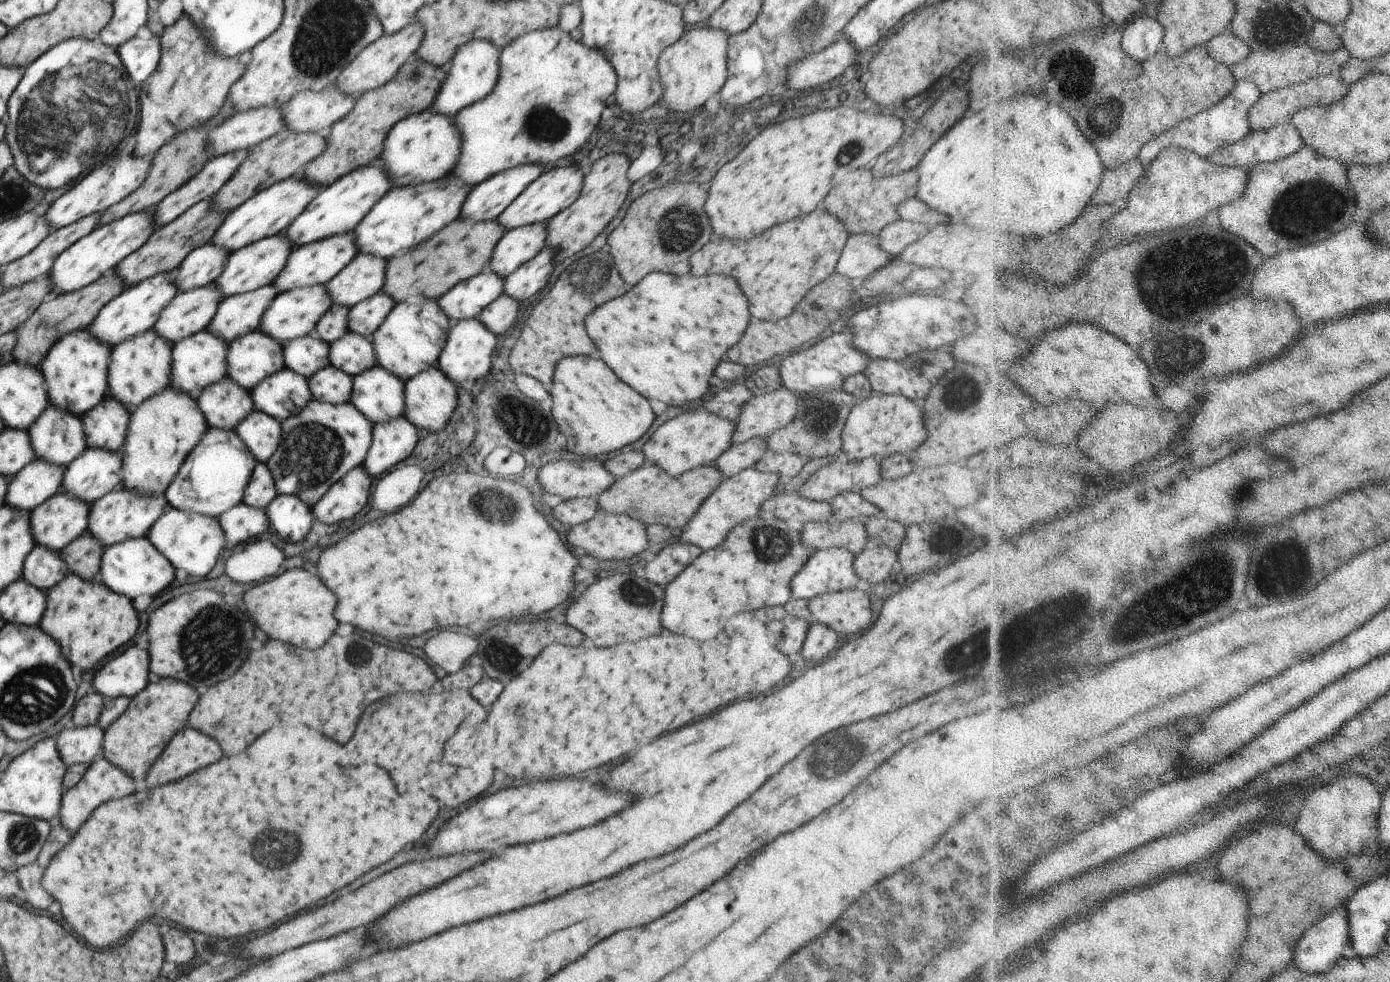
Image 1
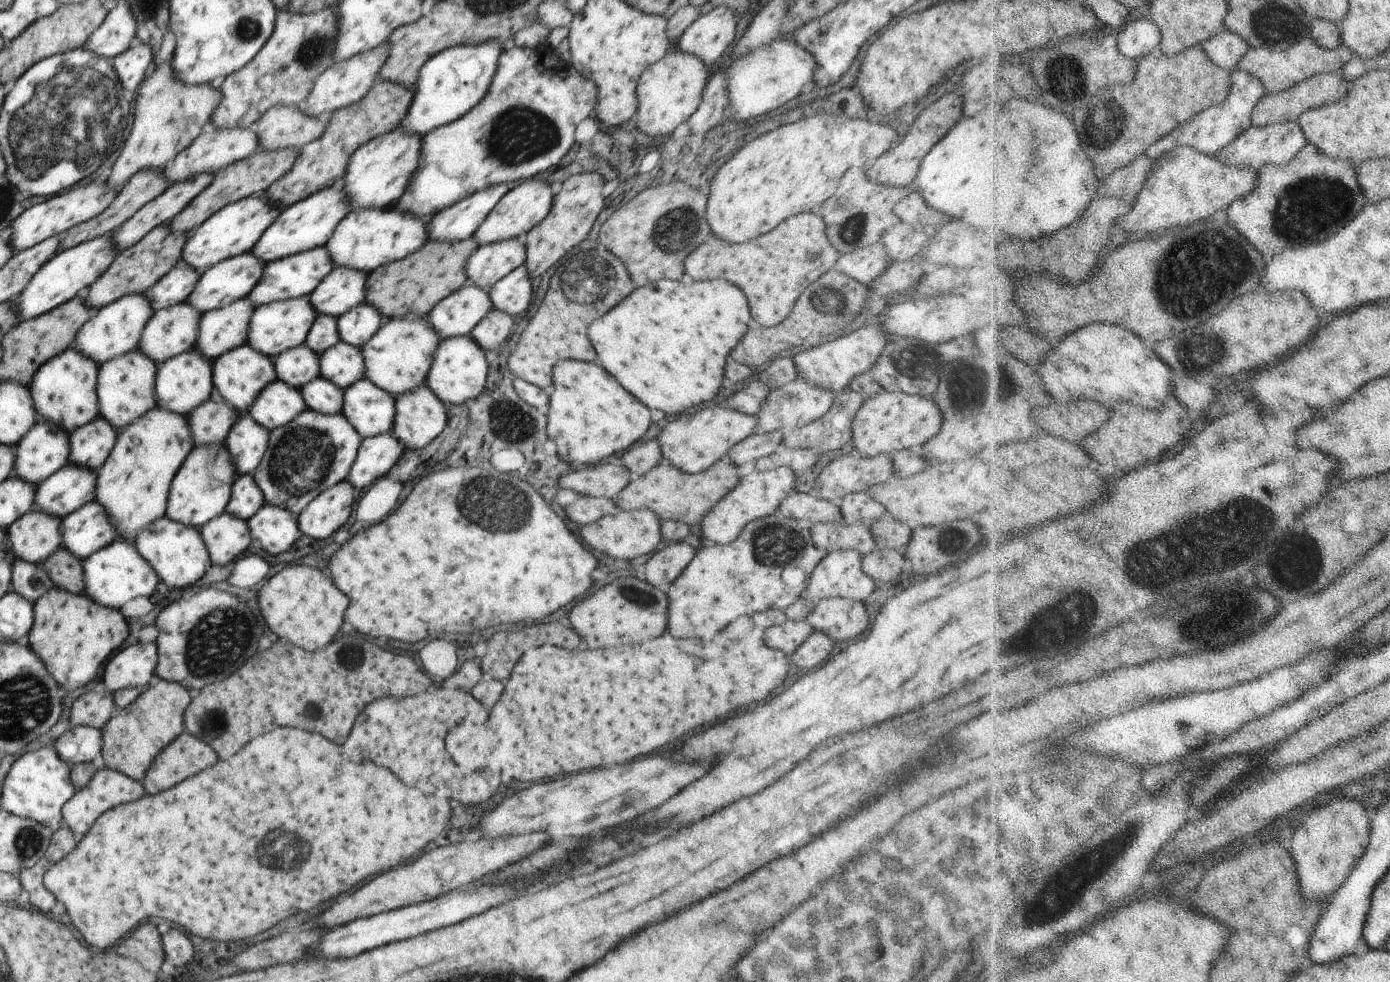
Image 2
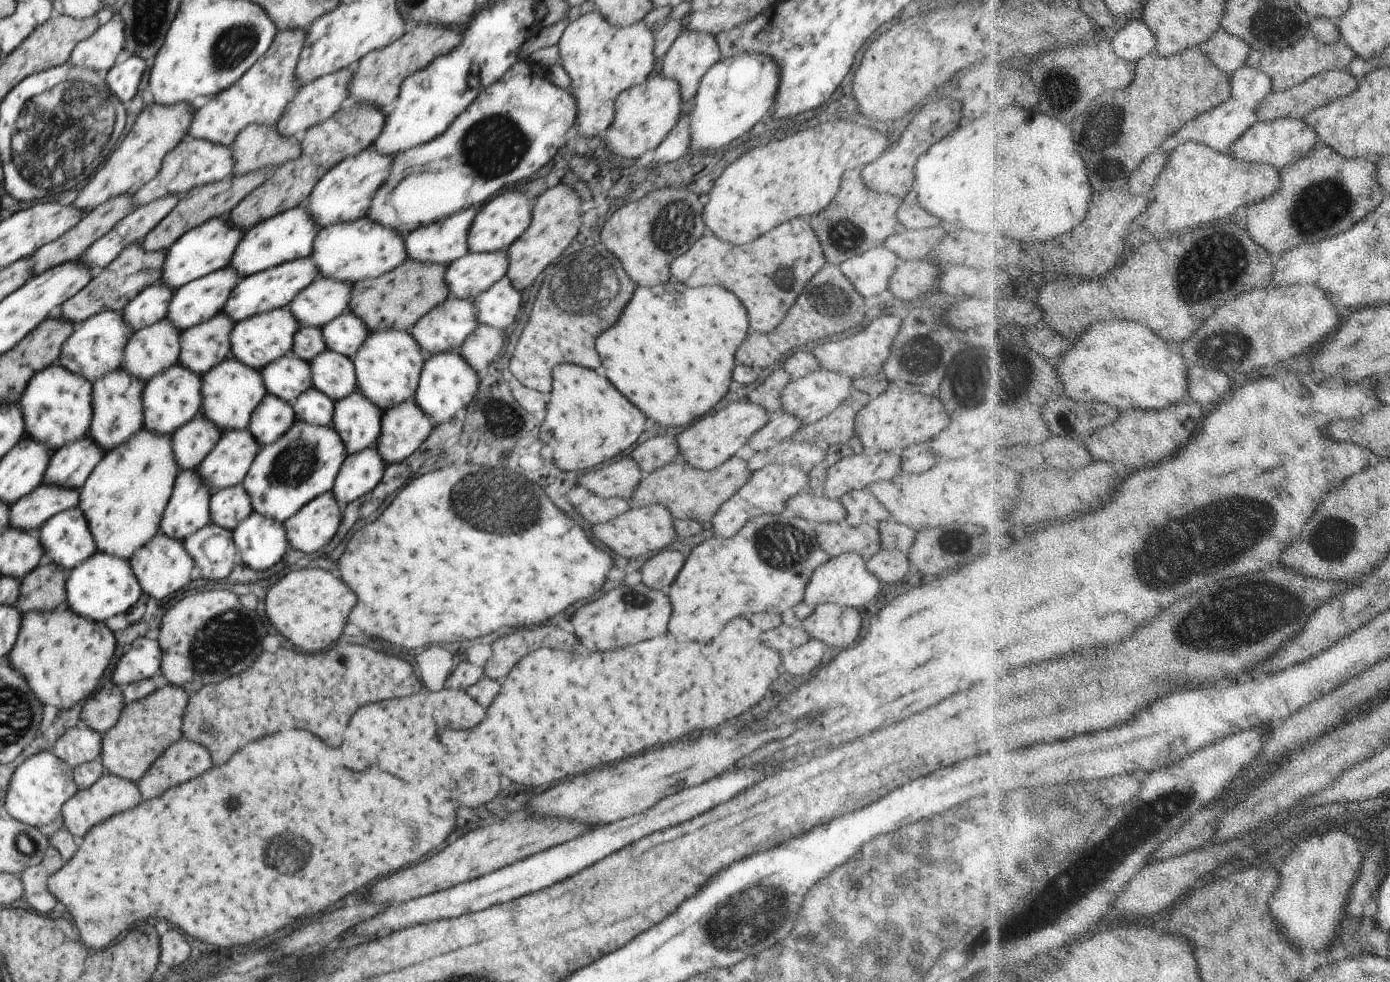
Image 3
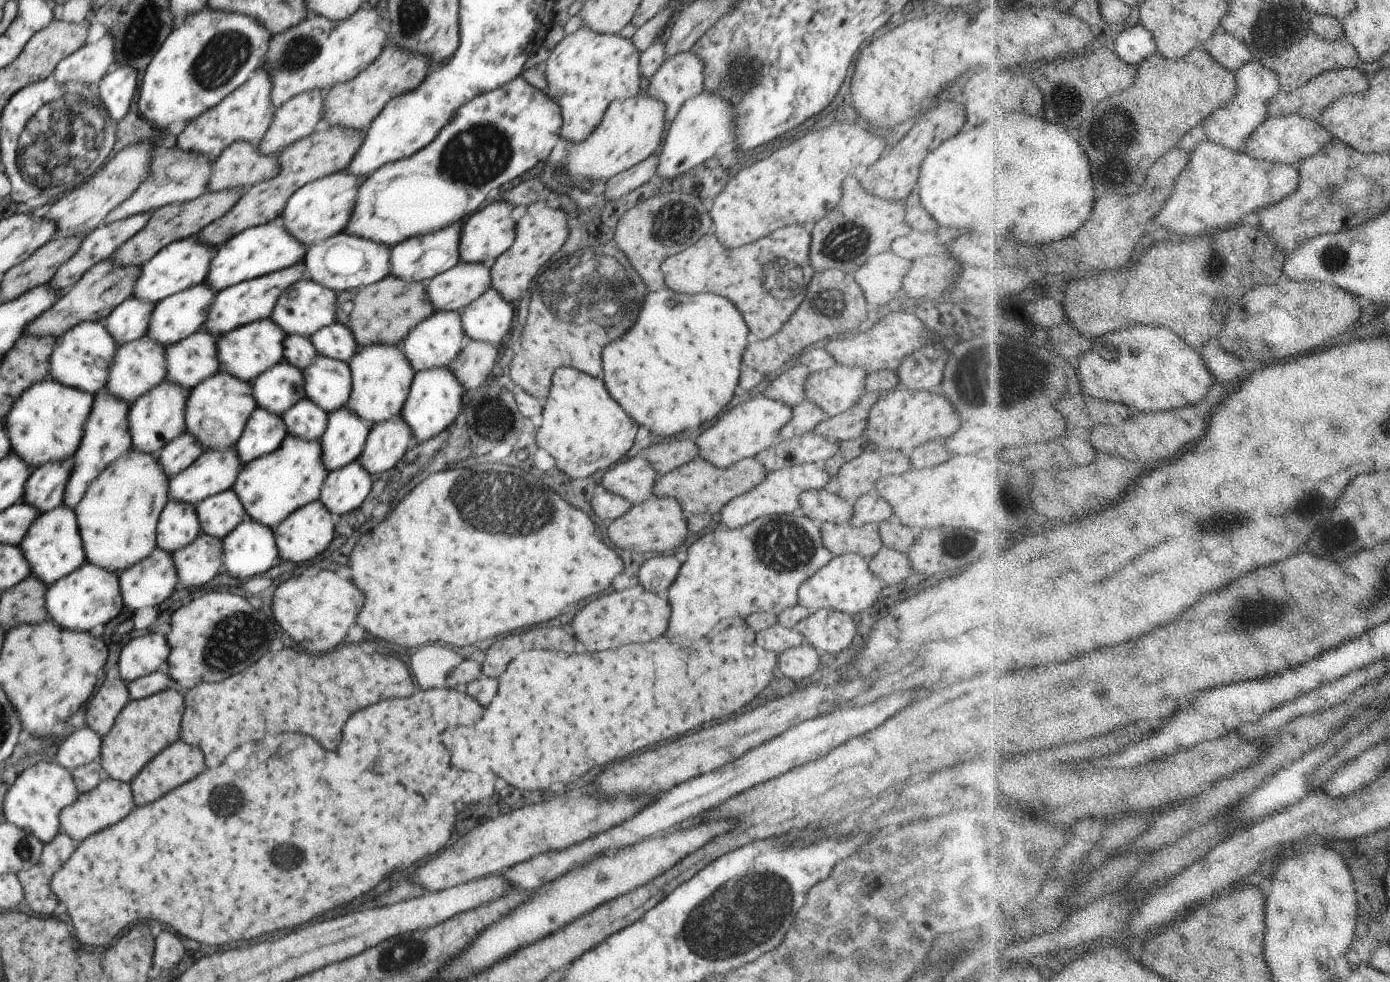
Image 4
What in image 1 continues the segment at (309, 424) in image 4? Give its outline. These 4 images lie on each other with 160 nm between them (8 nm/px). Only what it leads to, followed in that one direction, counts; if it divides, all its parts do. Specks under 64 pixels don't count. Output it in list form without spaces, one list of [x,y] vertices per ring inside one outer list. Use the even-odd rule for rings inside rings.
[[[331,364],[315,372],[308,382],[312,398],[316,400],[333,405],[351,400],[353,376]]]

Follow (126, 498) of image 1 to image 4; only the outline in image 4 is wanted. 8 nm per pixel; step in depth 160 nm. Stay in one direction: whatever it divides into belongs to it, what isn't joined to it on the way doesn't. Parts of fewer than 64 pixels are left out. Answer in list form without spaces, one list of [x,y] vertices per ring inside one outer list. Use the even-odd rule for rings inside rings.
[[[64,504],[38,515],[19,546],[31,564],[30,575],[36,575],[46,586],[79,569],[87,560],[75,509]]]

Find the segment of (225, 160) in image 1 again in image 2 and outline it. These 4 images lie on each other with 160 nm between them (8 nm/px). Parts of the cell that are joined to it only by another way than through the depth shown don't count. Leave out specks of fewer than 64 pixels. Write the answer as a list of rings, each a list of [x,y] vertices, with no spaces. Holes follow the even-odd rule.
[[[204,173],[192,179],[186,179],[170,185],[160,196],[145,204],[140,210],[136,211],[136,214],[132,218],[129,218],[123,225],[112,232],[113,242],[117,246],[117,250],[122,252],[122,250],[135,245],[157,226],[167,223],[177,214],[180,214],[192,200],[205,188],[208,188],[208,185],[213,181],[214,177],[212,173]]]

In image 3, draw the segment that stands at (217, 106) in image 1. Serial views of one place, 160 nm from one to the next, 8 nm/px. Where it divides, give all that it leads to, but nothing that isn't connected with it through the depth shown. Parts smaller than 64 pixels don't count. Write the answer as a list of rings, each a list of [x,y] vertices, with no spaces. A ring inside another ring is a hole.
[[[152,103],[146,106],[138,114],[128,136],[120,142],[120,146],[112,152],[110,158],[104,162],[104,166],[96,172],[95,176],[82,187],[70,206],[82,210],[87,215],[114,196],[122,196],[122,194],[133,196],[142,186],[158,175],[166,154],[174,150],[188,135],[188,128],[190,128],[194,114],[192,106],[188,104],[180,103],[164,107]]]

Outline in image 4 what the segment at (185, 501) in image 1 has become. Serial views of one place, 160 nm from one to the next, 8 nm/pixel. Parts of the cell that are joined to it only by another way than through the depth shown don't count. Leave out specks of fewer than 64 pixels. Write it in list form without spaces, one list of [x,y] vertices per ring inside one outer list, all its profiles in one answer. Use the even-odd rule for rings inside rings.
[[[169,500],[157,524],[157,546],[172,554],[187,547],[202,532],[193,504]]]

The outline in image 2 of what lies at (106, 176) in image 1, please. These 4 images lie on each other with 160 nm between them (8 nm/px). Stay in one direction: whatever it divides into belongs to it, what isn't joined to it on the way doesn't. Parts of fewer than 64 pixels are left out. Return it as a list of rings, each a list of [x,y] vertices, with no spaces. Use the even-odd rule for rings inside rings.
[[[104,181],[87,183],[78,188],[72,188],[68,192],[63,191],[62,194],[54,195],[45,202],[33,205],[16,218],[8,229],[10,231],[9,243],[13,246],[13,251],[18,252],[33,247],[51,236],[60,235],[104,212],[117,194],[117,190],[113,189],[108,181]]]

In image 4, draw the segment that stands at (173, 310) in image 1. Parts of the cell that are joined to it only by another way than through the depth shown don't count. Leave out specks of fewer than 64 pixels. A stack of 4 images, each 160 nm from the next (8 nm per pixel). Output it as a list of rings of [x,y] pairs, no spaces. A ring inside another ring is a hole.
[[[144,335],[140,340],[119,346],[111,362],[109,379],[104,390],[108,391],[109,395],[114,395],[117,399],[128,403],[129,406],[139,396],[148,394],[167,378],[165,348],[162,344],[156,344],[154,340],[150,340],[148,335]]]

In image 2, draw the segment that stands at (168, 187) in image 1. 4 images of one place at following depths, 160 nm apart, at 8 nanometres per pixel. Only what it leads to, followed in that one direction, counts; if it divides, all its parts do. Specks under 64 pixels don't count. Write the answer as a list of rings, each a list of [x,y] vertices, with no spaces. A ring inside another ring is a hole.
[[[144,169],[129,178],[129,181],[118,191],[117,197],[112,204],[98,216],[80,223],[66,231],[65,237],[61,240],[61,246],[57,252],[78,246],[80,243],[95,239],[104,234],[108,235],[123,225],[129,218],[136,214],[145,204],[160,196],[170,185],[160,169]]]

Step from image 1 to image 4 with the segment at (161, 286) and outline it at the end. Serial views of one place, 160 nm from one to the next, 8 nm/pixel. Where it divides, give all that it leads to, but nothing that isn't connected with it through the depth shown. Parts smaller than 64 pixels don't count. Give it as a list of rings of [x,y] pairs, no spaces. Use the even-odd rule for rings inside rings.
[[[101,321],[81,322],[65,332],[59,339],[49,358],[49,378],[56,383],[65,384],[78,390],[89,392],[94,396],[104,389],[109,379],[111,362],[118,344],[112,340],[108,330]]]

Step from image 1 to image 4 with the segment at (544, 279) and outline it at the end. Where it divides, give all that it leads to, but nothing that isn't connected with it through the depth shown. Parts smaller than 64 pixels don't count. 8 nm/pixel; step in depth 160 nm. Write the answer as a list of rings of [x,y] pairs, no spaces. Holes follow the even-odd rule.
[[[494,287],[460,312],[460,322],[467,339],[489,342],[497,347],[514,326],[515,317],[510,303]]]

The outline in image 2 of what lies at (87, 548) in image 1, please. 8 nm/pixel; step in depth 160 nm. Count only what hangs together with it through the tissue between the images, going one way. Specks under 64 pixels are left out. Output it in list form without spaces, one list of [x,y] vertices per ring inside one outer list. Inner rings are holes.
[[[66,547],[53,552],[42,565],[49,574],[53,586],[72,594],[80,594],[85,590],[83,560]]]

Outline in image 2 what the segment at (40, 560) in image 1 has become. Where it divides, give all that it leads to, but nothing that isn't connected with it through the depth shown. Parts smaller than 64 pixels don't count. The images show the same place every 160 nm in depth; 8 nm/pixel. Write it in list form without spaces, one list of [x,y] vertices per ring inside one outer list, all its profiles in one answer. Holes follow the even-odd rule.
[[[18,558],[13,562],[11,584],[11,590],[32,603],[54,587],[52,579],[42,565]]]

